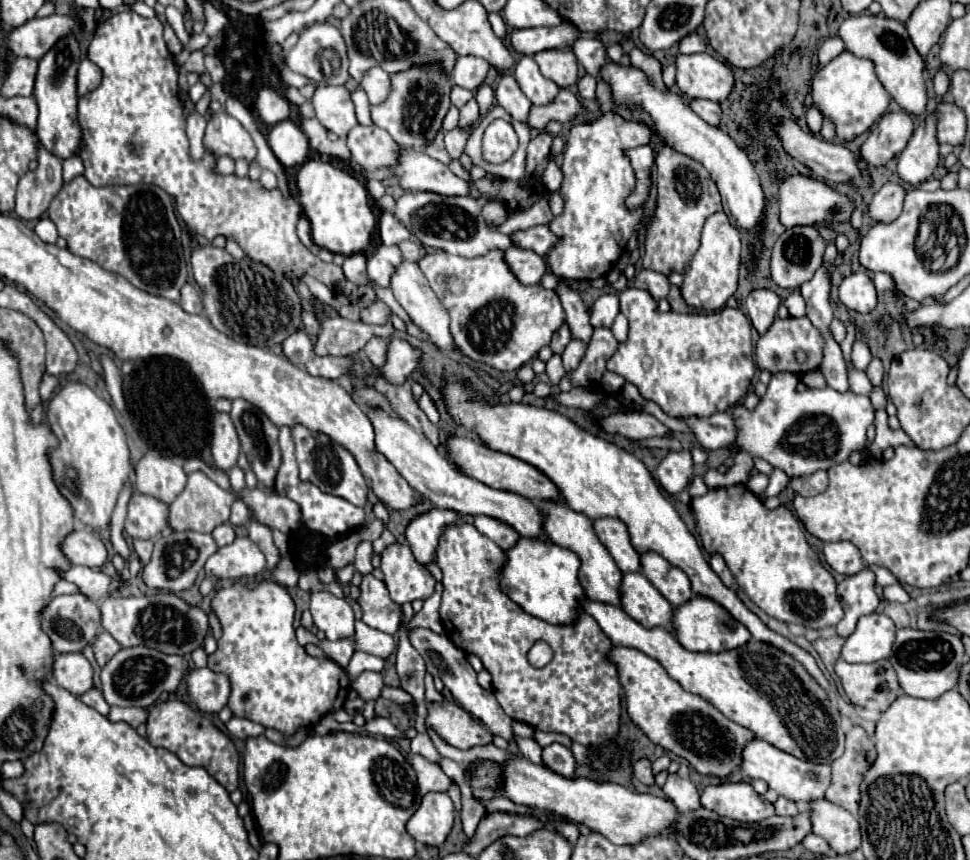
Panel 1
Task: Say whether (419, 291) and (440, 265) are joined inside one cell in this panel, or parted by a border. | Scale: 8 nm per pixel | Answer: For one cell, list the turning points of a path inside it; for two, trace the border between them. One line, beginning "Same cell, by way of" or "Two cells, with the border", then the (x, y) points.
Two cells, with the border (417, 262), (423, 275), (427, 278), (431, 289), (435, 292), (437, 299), (439, 299), (450, 317), (449, 329), (456, 345), (456, 351)

